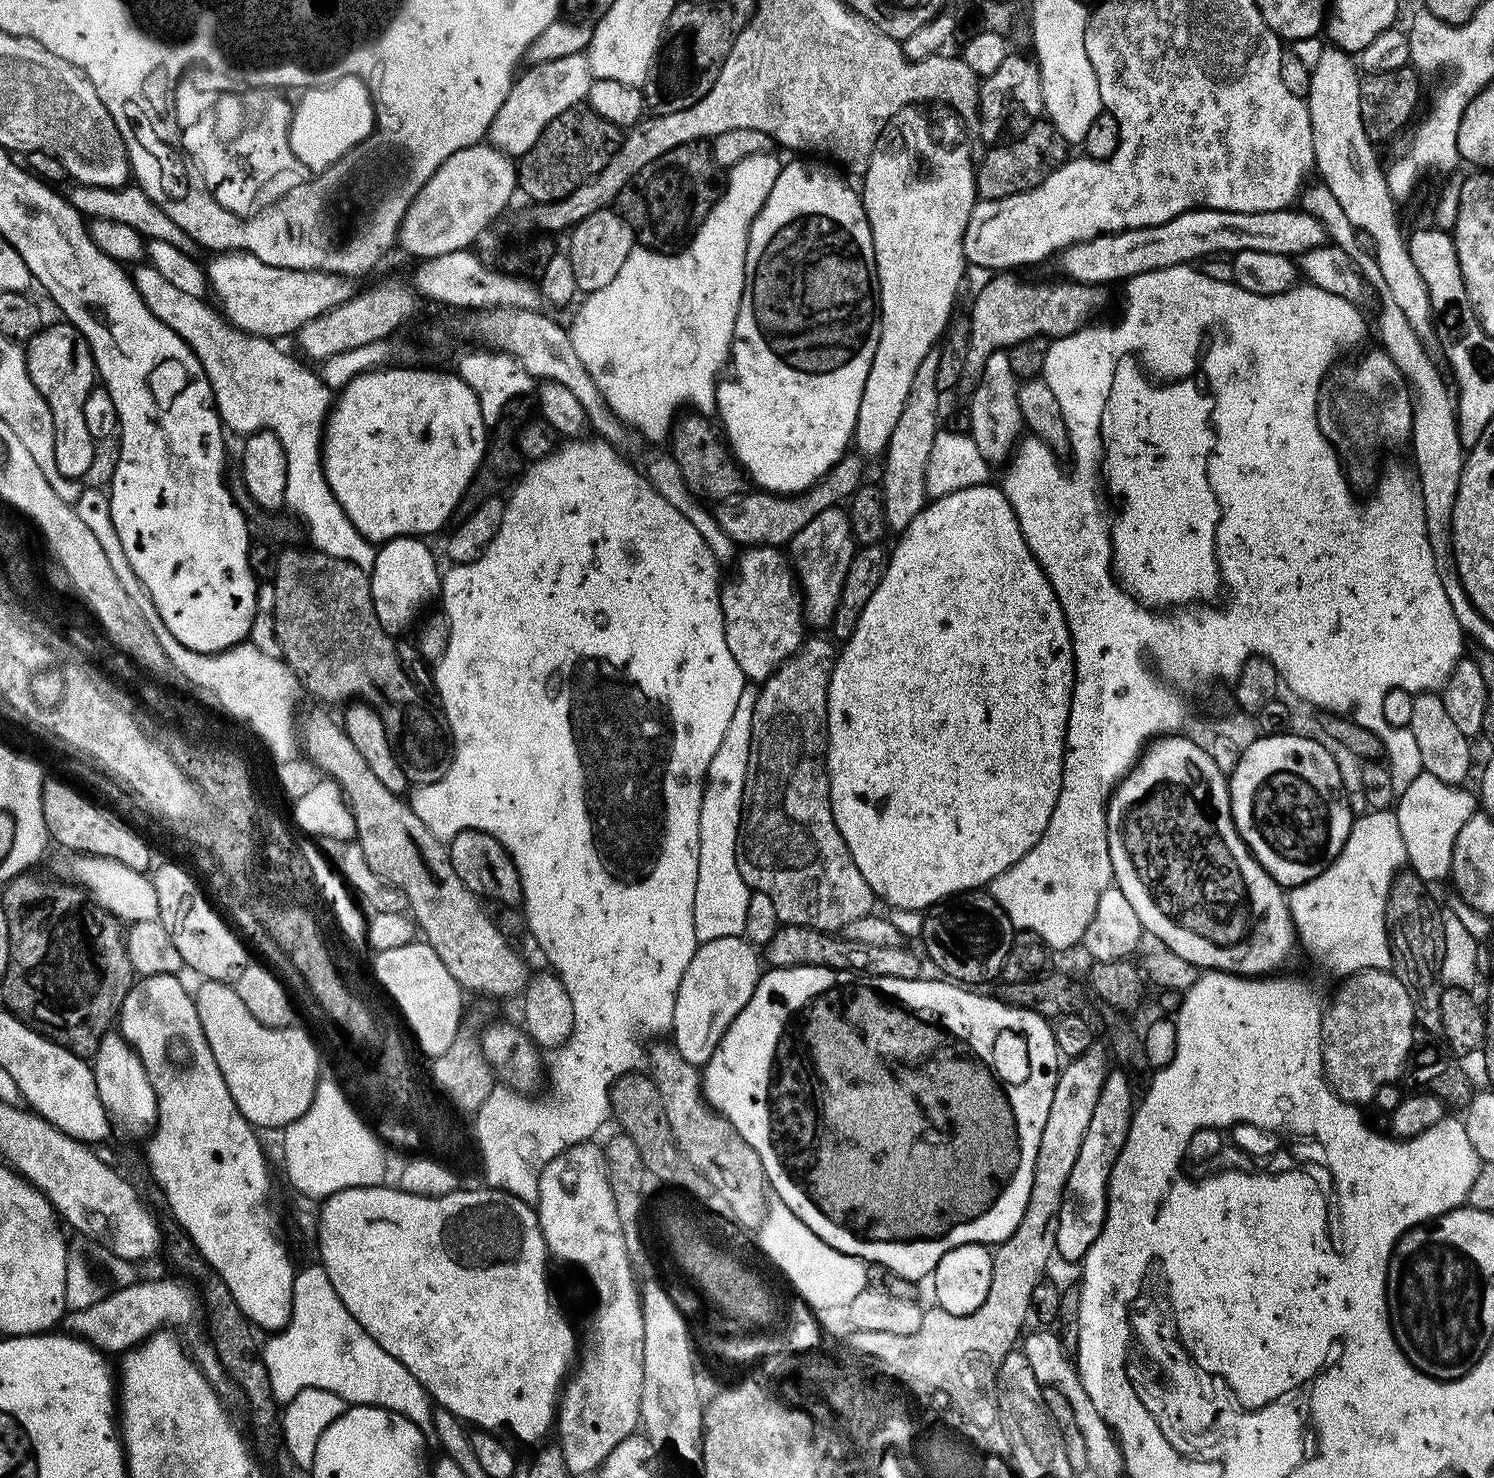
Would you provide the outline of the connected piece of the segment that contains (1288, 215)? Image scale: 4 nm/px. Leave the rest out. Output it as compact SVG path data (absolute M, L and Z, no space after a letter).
M1295 207L1261 212L1223 212L1213 208L1194 208L1191 212L1183 212L1161 224L1145 228L1128 228L1125 232L1104 232L1101 236L1095 236L1086 242L1072 244L1059 253L1058 261L1060 260L1060 268L1064 271L1061 273L1075 284L1105 286L1104 284L1118 283L1119 285L1143 272L1188 266L1193 262L1200 262L1196 260L1202 259L1203 256L1216 256L1219 252L1235 254L1242 250L1266 250L1266 254L1282 254L1294 258L1311 248L1323 245L1325 240L1324 227L1320 220Z

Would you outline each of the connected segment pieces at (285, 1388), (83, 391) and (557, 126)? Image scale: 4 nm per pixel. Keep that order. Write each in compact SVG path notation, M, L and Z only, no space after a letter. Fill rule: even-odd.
M308 1268L299 1269L292 1283L292 1319L263 1345L264 1366L270 1378L272 1397L278 1402L292 1400L300 1390L320 1387L336 1394L345 1405L368 1404L384 1408L414 1422L421 1430L432 1424L433 1401L428 1391L342 1306L342 1298L334 1290L330 1278L323 1274L312 1276ZM284 1380L284 1384L280 1384Z
M67 322L59 323L49 323L27 341L24 360L28 363L28 373L38 394L42 394L52 415L54 466L58 466L58 474L66 479L79 481L96 460L96 444L92 441L94 430L86 426L83 407L98 373L84 334Z
M577 106L570 110L562 110L550 126L546 126L538 134L538 142L526 150L526 154L519 157L518 167L516 169L516 183L519 191L529 196L529 201L538 204L553 204L562 198L566 198L578 186L589 183L593 176L598 175L610 162L610 158L618 150L620 143L624 141L624 132L622 128L615 125L614 122L607 121L600 117L594 109L589 106Z

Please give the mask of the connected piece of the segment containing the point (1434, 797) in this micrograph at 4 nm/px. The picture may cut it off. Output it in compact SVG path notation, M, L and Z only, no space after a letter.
M1421 771L1410 786L1399 793L1394 804L1398 818L1398 830L1402 834L1402 842L1406 846L1407 863L1419 880L1449 879L1452 870L1452 851L1454 838L1458 838L1458 830L1470 822L1470 818L1478 810L1478 796L1475 791L1467 792L1467 787L1447 784L1434 774Z

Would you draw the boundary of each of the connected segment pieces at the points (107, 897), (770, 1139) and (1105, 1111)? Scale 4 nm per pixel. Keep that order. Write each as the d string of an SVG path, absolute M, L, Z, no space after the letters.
M76 854L71 857L68 864L68 872L73 881L88 893L91 899L102 905L107 912L114 914L126 924L140 921L157 921L158 910L157 891L149 875L123 866L122 862L102 858L101 856L85 856Z
M772 968L772 969L771 969L771 970L768 970L768 971L765 971L765 972L764 972L764 973L763 973L763 975L761 975L761 978L760 978L760 980L759 980L759 981L758 981L758 983L756 983L756 989L755 989L755 990L754 990L754 994L753 994L753 995L752 995L752 997L751 997L751 998L750 998L750 1002L746 1002L746 1006L745 1006L745 1007L744 1007L744 1008L743 1008L743 1009L742 1009L742 1011L741 1011L741 1012L739 1012L739 1013L738 1013L738 1014L737 1014L737 1015L736 1015L736 1017L735 1017L735 1018L734 1018L734 1022L733 1022L733 1023L732 1023L732 1025L731 1025L731 1026L729 1026L729 1028L728 1028L728 1034L727 1034L727 1035L726 1035L726 1036L723 1036L723 1037L722 1037L722 1038L721 1038L721 1039L720 1039L720 1044L719 1044L719 1045L718 1045L718 1046L717 1046L717 1048L716 1048L716 1049L715 1049L715 1050L714 1050L714 1054L713 1054L713 1055L712 1055L712 1057L710 1057L710 1059L709 1059L709 1060L708 1060L708 1063L707 1063L707 1064L705 1064L705 1065L703 1065L703 1068L702 1068L702 1083L703 1083L703 1086L704 1086L704 1098L705 1098L705 1100L707 1100L707 1101L708 1101L708 1103L709 1103L709 1104L711 1104L711 1105L712 1105L712 1107L713 1107L713 1108L715 1108L715 1109L716 1109L716 1111L717 1111L717 1112L719 1112L719 1113L720 1113L720 1115L722 1115L722 1116L725 1116L725 1118L726 1118L726 1119L728 1119L728 1120L729 1120L729 1122L730 1122L730 1123L732 1123L732 1125L733 1125L733 1126L734 1126L734 1130L738 1130L738 1134L742 1134L742 1138L746 1138L746 1142L750 1142L750 1146L751 1146L751 1147L752 1147L752 1148L753 1148L753 1149L754 1149L754 1150L755 1150L755 1151L756 1151L756 1152L757 1152L757 1154L759 1154L759 1156L760 1156L760 1161L761 1161L761 1162L762 1162L762 1166L763 1166L763 1167L764 1167L764 1178L765 1178L765 1181L767 1181L767 1183L768 1183L768 1184L769 1184L769 1185L770 1185L770 1188L771 1188L771 1191L772 1191L772 1188L773 1188L773 1190L774 1190L774 1191L776 1191L776 1192L773 1192L773 1193L774 1193L774 1196L775 1196L775 1199L778 1199L778 1200L781 1200L781 1202L783 1202L783 1204L785 1204L785 1205L786 1205L786 1206L790 1206L790 1210L791 1210L791 1211L792 1211L792 1212L793 1212L793 1213L794 1213L794 1215L796 1215L796 1217L798 1217L798 1219L800 1219L800 1220L801 1220L801 1221L802 1221L802 1222L806 1222L806 1226L810 1226L810 1230L814 1230L814 1234L818 1234L818 1238L822 1238L822 1242L826 1242L826 1243L827 1243L827 1244L829 1244L829 1245L830 1245L830 1246L834 1246L834 1250L838 1250L838 1251L839 1251L839 1252L841 1252L841 1253L842 1253L842 1254L850 1254L850 1255L851 1255L851 1256L857 1256L857 1257L858 1257L858 1258L859 1258L859 1259L860 1259L860 1260L863 1260L863 1261L865 1261L865 1262L867 1262L867 1263L868 1263L868 1264L869 1264L869 1265L872 1265L872 1266L875 1266L875 1264L881 1264L881 1266L882 1266L882 1267L884 1267L884 1268L889 1268L889 1270L890 1270L890 1271L892 1271L892 1272L893 1272L893 1274L894 1274L894 1275L896 1275L896 1276L901 1276L901 1278L902 1278L902 1279L904 1279L904 1280L910 1280L910 1282L917 1282L917 1281L918 1281L918 1280L919 1280L919 1279L920 1279L920 1278L922 1278L922 1276L923 1276L923 1275L925 1275L925 1274L927 1274L927 1272L930 1272L930 1271L933 1271L933 1269L935 1269L935 1267L936 1267L936 1265L937 1265L937 1264L939 1264L939 1262L940 1262L940 1260L941 1260L941 1258L943 1258L943 1257L944 1257L944 1256L945 1256L945 1254L946 1254L946 1253L947 1253L947 1252L949 1252L949 1251L950 1251L950 1250L954 1250L954 1249L955 1249L955 1248L957 1248L957 1247L958 1247L958 1246L962 1246L962 1245L963 1245L963 1244L982 1244L982 1245L985 1245L985 1246L995 1246L995 1245L998 1245L998 1244L1001 1244L1001 1242L1003 1242L1003 1241L1004 1241L1004 1240L1005 1240L1005 1239L1006 1239L1006 1238L1010 1238L1010 1234L1014 1234L1014 1230L1015 1230L1015 1229L1016 1229L1016 1227L1017 1227L1017 1226L1018 1226L1018 1222L1022 1222L1022 1214L1023 1214L1023 1213L1024 1213L1024 1211L1025 1211L1025 1210L1026 1210L1026 1202L1027 1202L1027 1201L1028 1201L1028 1199L1029 1199L1029 1198L1030 1198L1030 1186L1031 1186L1031 1185L1032 1185L1032 1183L1033 1183L1033 1182L1034 1182L1034 1158L1038 1158L1038 1142L1042 1142L1042 1126L1046 1126L1046 1122L1047 1122L1047 1121L1048 1121L1048 1115L1049 1115L1049 1114L1050 1114L1050 1102L1054 1102L1054 1086L1055 1086L1055 1085L1056 1085L1056 1078L1057 1078L1057 1075L1058 1075L1058 1073L1059 1073L1059 1071L1060 1071L1060 1069L1061 1069L1061 1067L1062 1067L1062 1057L1061 1057L1061 1055L1060 1055L1060 1053L1059 1053L1059 1052L1057 1052L1057 1050L1056 1050L1056 1039L1055 1039L1055 1038L1054 1038L1054 1034L1053 1034L1053 1033L1052 1033L1052 1024L1051 1024L1051 1023L1049 1023L1049 1021L1047 1021L1047 1020L1045 1020L1045 1019L1044 1019L1044 1017L1043 1017L1043 1016L1039 1016L1039 1015L1038 1015L1038 1014L1037 1014L1037 1013L1036 1013L1036 1012L1031 1012L1031 1011L1030 1011L1030 1010L1026 1010L1026 1009L1025 1009L1025 1008L1014 1008L1014 1007L1012 1007L1012 1005L1011 1005L1011 1004L1006 1004L1006 1003L1004 1003L1004 1001L1003 1001L1003 1000L1001 1000L1001 999L999 999L999 998L997 998L997 997L996 997L996 996L995 996L995 995L992 995L992 996L993 996L993 997L992 997L992 996L979 996L979 994L978 994L978 993L976 993L976 992L979 992L979 991L976 991L976 990L973 990L973 989L972 989L972 988L971 988L971 987L968 987L968 986L961 986L961 985L960 985L960 984L959 984L959 983L956 983L956 982L949 982L949 981L948 981L948 980L947 980L947 979L944 979L944 978L936 978L936 979L940 979L940 980L927 980L927 978L921 978L921 979L919 979L919 980L903 980L903 979L902 979L902 978L878 978L878 977L877 977L877 976L861 976L861 975L859 975L859 974L857 974L857 973L855 973L855 972L835 972L835 971L834 971L834 970L833 970L833 969L832 969L832 968Z
M1123 1070L1109 1071L1104 1079L1098 1106L1094 1106L1088 1132L1082 1138L1082 1150L1078 1150L1078 1162L1074 1162L1074 1170L1070 1170L1070 1178L1066 1182L1056 1235L1056 1256L1059 1259L1083 1261L1104 1229L1112 1163L1118 1158L1124 1139L1128 1136L1128 1127L1132 1124L1134 1101L1130 1094L1129 1079L1128 1073Z

